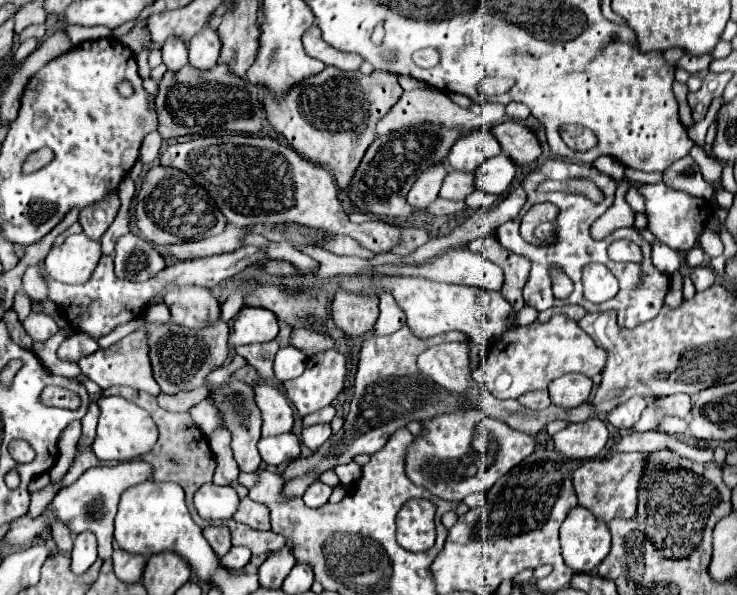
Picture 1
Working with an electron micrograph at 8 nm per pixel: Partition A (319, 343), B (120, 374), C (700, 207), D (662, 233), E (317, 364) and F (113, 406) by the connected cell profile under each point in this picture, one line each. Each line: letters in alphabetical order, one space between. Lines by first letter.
A
B
C D
E
F

